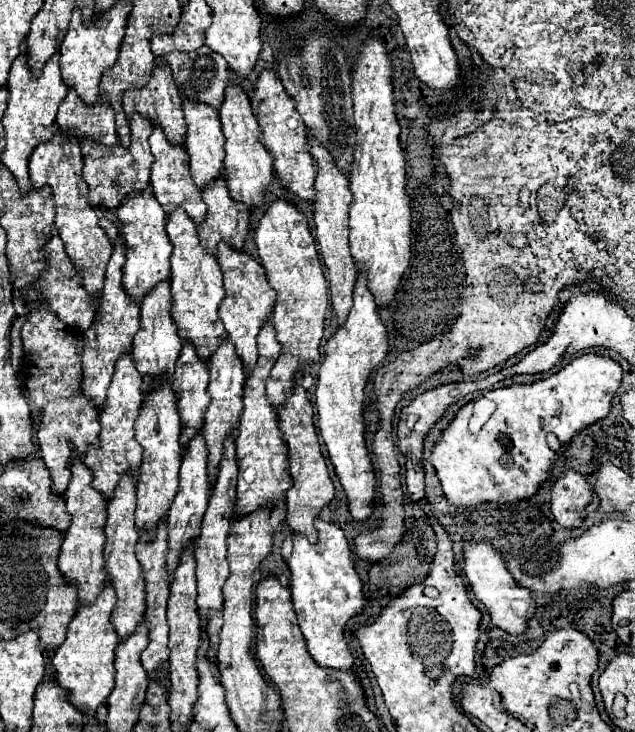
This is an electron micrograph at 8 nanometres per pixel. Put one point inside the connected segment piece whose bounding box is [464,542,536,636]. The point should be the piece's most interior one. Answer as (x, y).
(510, 606)

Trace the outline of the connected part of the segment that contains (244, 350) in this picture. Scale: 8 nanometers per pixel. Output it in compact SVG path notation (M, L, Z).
M222 242L218 248L216 260L224 274L224 290L226 290L226 298L220 304L220 320L224 322L226 336L228 336L228 340L232 340L236 354L240 356L240 360L244 360L244 370L248 376L248 372L252 372L252 368L256 366L256 360L258 360L258 350L256 350L258 330L272 318L272 310L276 306L274 304L276 296L266 280L264 268L258 264L258 260L254 260L246 252L234 250Z

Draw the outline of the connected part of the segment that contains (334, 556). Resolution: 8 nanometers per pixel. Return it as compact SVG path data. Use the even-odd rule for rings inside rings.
M316 520L318 542L310 544L302 534L294 534L294 550L288 560L290 568L290 590L292 602L298 616L298 624L308 644L310 656L322 668L332 668L340 672L352 672L354 658L348 650L348 642L344 638L346 624L350 618L360 616L364 610L364 594L360 576L354 570L352 552L346 542L344 532L330 522Z

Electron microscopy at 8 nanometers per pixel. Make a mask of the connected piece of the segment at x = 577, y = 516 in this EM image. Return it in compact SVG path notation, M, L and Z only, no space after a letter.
M574 470L564 472L552 486L552 514L564 528L580 528L586 518L586 506L592 500L592 486Z

